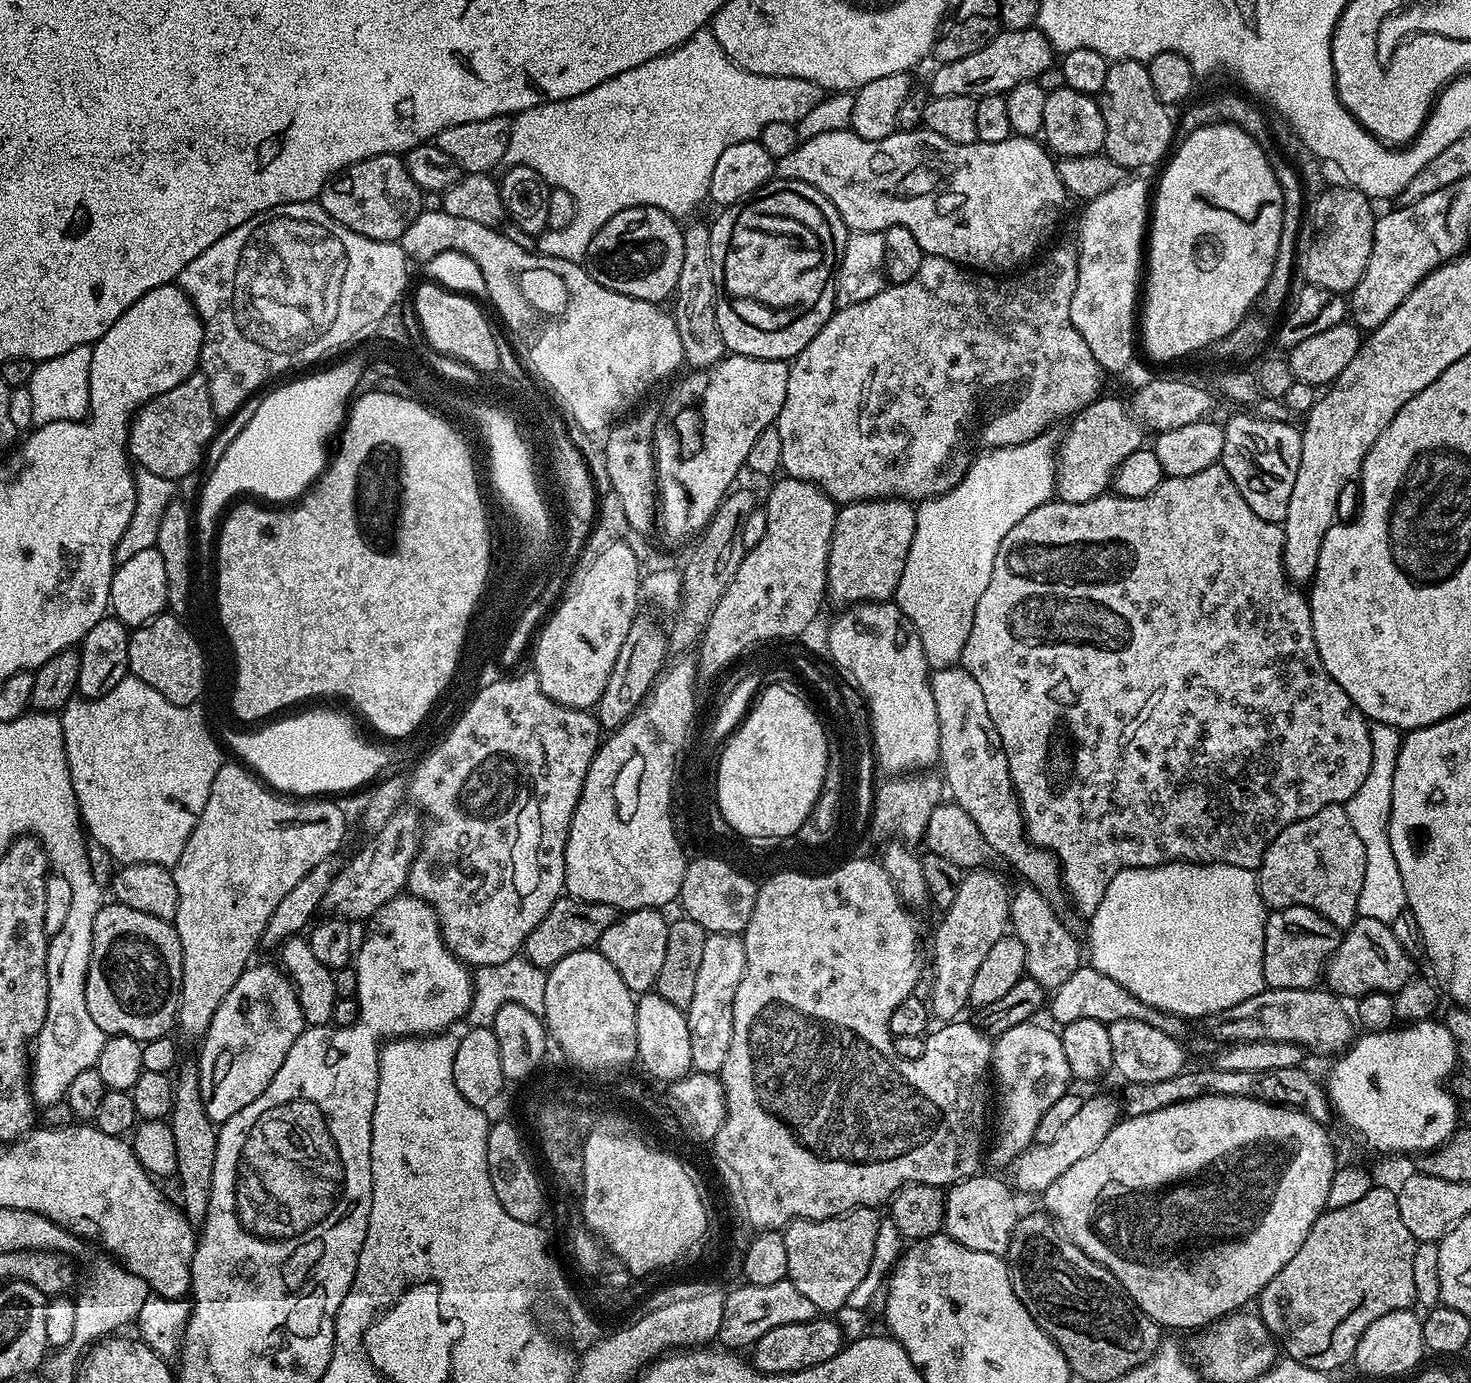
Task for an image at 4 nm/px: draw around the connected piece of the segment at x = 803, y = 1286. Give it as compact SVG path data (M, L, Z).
M855 1208L852 1212L843 1212L840 1216L831 1216L825 1220L793 1220L783 1229L786 1242L786 1266L788 1279L814 1306L824 1314L836 1314L841 1307L847 1305L854 1286L866 1278L866 1270L870 1270L870 1258L874 1258L874 1238L882 1219L881 1213L874 1208Z

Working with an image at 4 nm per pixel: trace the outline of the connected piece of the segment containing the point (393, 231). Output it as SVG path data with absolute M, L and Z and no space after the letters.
M387 152L374 158L352 164L344 171L335 173L320 191L318 203L342 226L354 230L371 240L399 241L404 232L422 211L422 193L410 178L403 159Z

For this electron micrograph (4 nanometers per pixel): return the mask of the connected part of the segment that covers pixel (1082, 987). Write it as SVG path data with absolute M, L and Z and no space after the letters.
M1082 966L1074 970L1074 974L1070 974L1070 978L1066 978L1066 982L1062 982L1062 986L1058 986L1051 993L1050 1008L1051 1004L1052 1016L1060 1026L1070 1022L1079 1022L1081 1018L1094 1018L1094 1022L1107 1025L1122 1022L1126 1018L1134 1018L1170 1034L1175 1040L1185 1039L1185 1017L1170 1016L1167 1012L1160 1012L1157 1008L1146 1006L1138 998L1134 998L1134 994L1130 994L1128 990L1118 986L1112 978L1106 978L1106 974L1102 974L1097 968L1091 966Z

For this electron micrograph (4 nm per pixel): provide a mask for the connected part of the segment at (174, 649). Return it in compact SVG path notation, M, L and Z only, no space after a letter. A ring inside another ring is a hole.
M161 614L144 624L140 628L135 629L129 635L130 650L128 651L128 670L131 675L138 677L142 682L146 682L146 686L154 686L154 690L158 690L158 694L162 694L162 698L166 698L170 702L174 702L178 706L186 706L187 704L195 705L196 700L205 695L206 683L206 655L202 647L201 641L194 635L193 629L179 615Z

